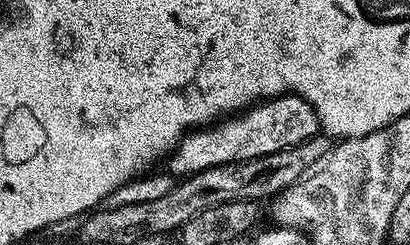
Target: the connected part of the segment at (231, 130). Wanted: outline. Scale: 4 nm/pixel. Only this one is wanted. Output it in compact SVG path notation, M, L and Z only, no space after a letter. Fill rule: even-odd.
M291 93L278 95L275 99L265 99L211 125L189 130L172 148L166 161L176 177L187 177L202 173L214 165L237 163L254 157L266 157L266 153L278 153L312 139L320 130L320 118L305 99Z

